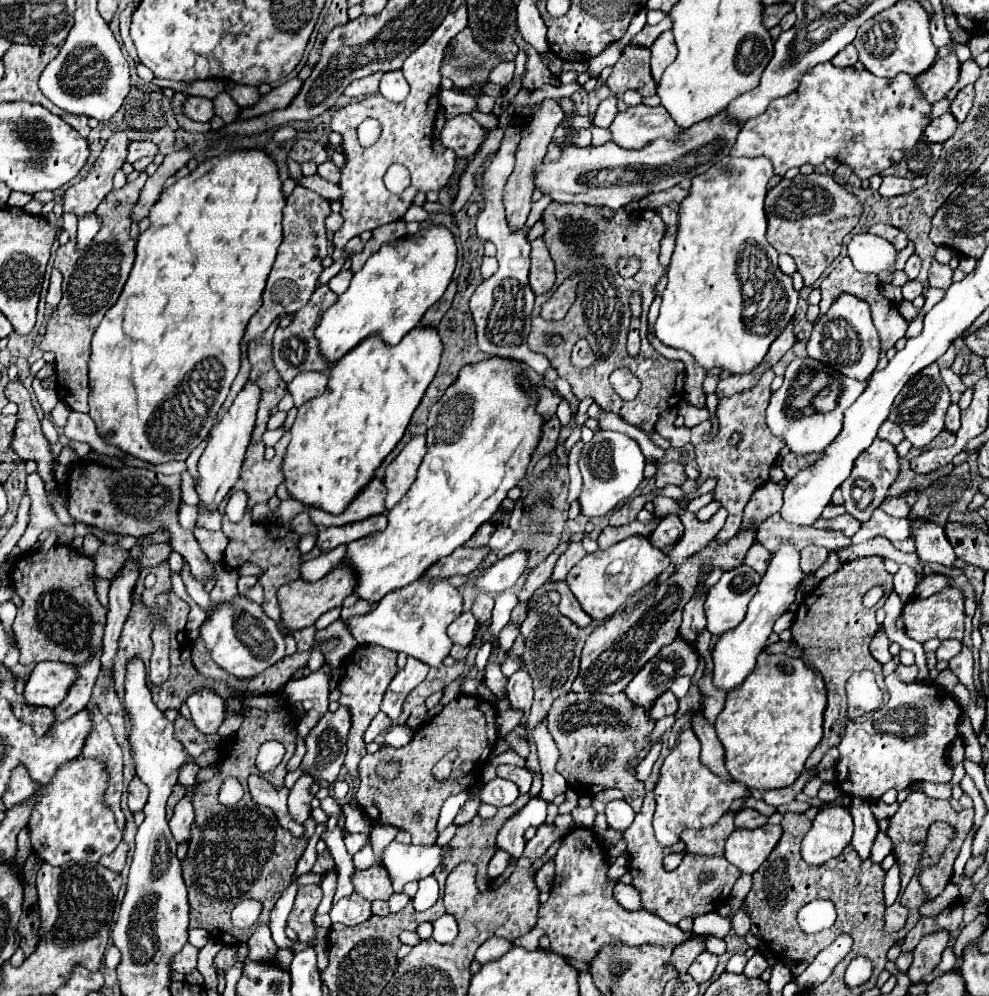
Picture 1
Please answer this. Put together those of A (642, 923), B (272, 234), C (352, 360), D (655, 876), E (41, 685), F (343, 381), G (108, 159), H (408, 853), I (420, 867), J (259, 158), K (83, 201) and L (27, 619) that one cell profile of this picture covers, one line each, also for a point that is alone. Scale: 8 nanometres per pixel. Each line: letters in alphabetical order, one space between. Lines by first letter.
A
B J
C F
D
E
G K
H I
L

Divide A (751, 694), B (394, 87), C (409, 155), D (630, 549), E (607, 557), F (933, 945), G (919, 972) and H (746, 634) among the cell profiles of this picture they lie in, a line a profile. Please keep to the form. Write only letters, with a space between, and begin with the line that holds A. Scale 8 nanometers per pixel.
A
B
C
D E
F G
H

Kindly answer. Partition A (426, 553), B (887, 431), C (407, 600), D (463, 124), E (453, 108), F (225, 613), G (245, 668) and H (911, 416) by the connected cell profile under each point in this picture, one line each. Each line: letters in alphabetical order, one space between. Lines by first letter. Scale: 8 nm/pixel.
A
B
C
D
E
F G
H

